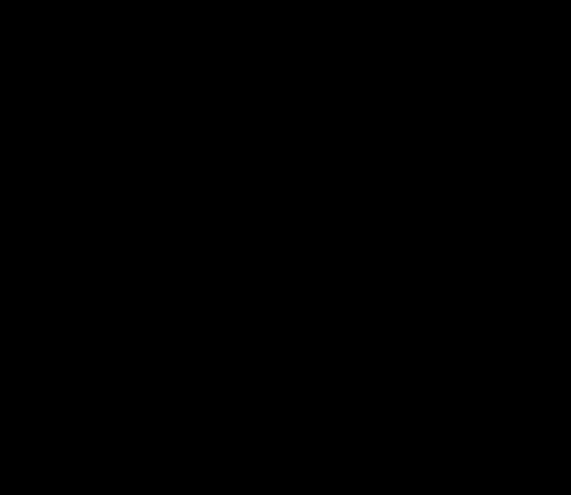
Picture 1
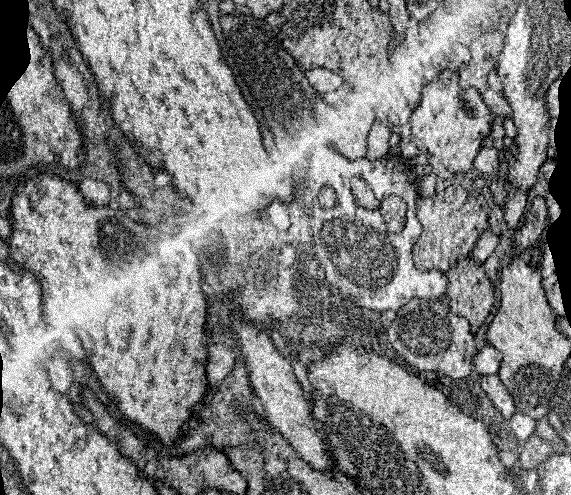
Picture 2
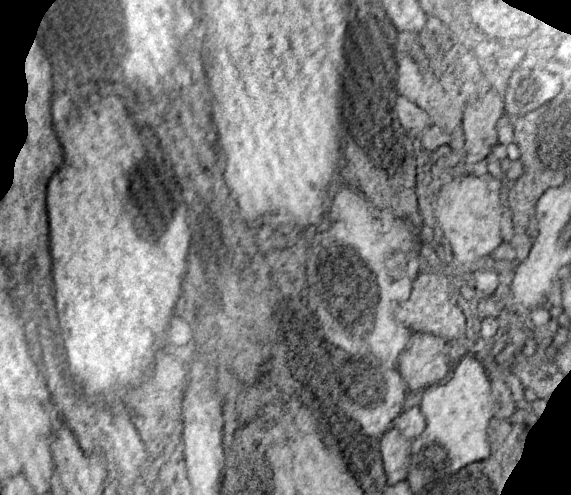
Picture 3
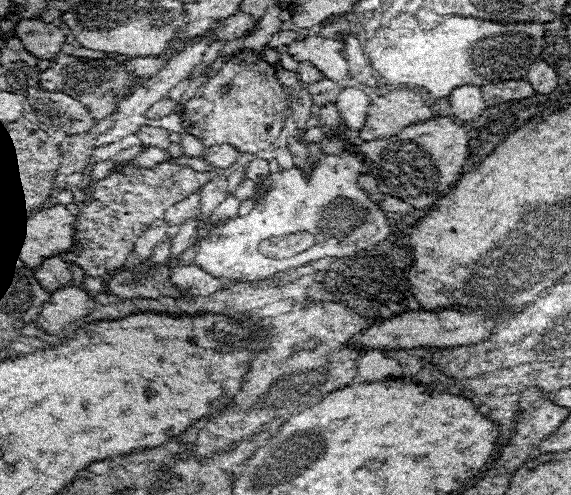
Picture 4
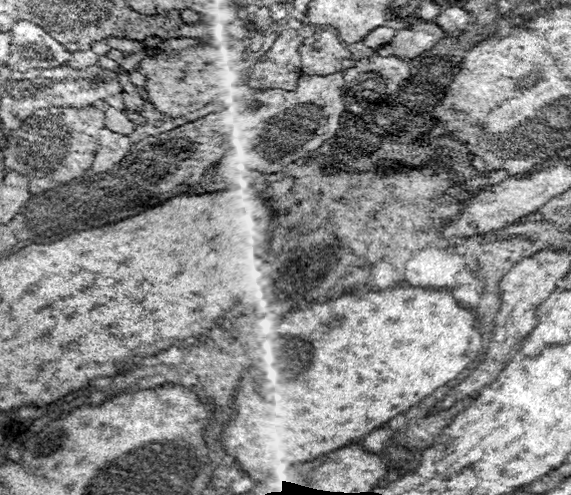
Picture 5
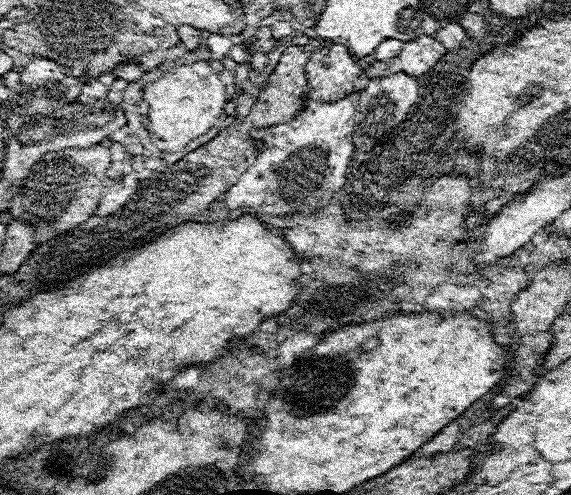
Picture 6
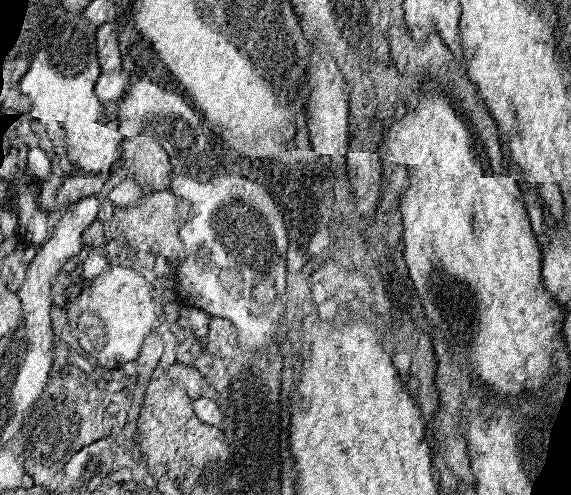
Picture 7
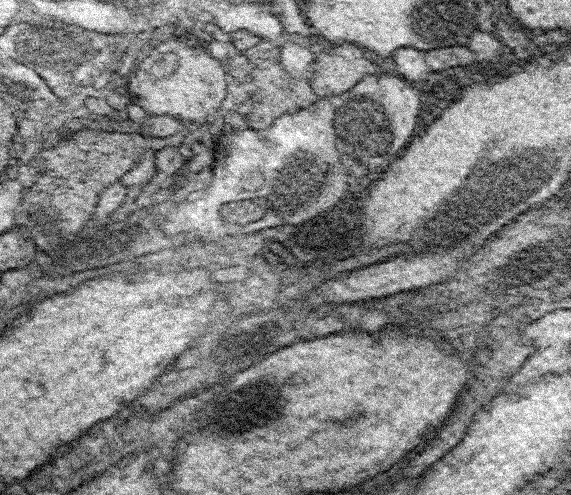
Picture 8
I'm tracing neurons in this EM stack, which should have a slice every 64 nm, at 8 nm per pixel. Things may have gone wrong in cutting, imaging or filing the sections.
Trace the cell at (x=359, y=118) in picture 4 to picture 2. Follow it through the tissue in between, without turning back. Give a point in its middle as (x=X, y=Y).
(x=487, y=243)

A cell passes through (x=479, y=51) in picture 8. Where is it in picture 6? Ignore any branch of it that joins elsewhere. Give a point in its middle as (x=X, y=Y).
(x=451, y=36)

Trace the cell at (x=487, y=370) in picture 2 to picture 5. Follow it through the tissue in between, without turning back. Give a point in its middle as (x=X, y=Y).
(x=378, y=37)

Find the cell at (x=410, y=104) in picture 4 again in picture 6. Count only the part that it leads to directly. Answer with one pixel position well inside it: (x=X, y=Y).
(x=330, y=73)

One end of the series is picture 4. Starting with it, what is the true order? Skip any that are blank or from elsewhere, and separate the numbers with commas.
4, 8, 7, 2, 3, 5, 6

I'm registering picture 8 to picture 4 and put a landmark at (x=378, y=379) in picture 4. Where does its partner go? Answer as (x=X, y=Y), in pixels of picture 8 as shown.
(x=318, y=338)

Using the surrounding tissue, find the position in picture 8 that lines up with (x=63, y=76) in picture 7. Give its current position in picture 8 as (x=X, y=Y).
(x=406, y=16)

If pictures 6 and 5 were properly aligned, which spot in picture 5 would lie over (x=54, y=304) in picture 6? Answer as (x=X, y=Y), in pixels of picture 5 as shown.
(x=42, y=255)

